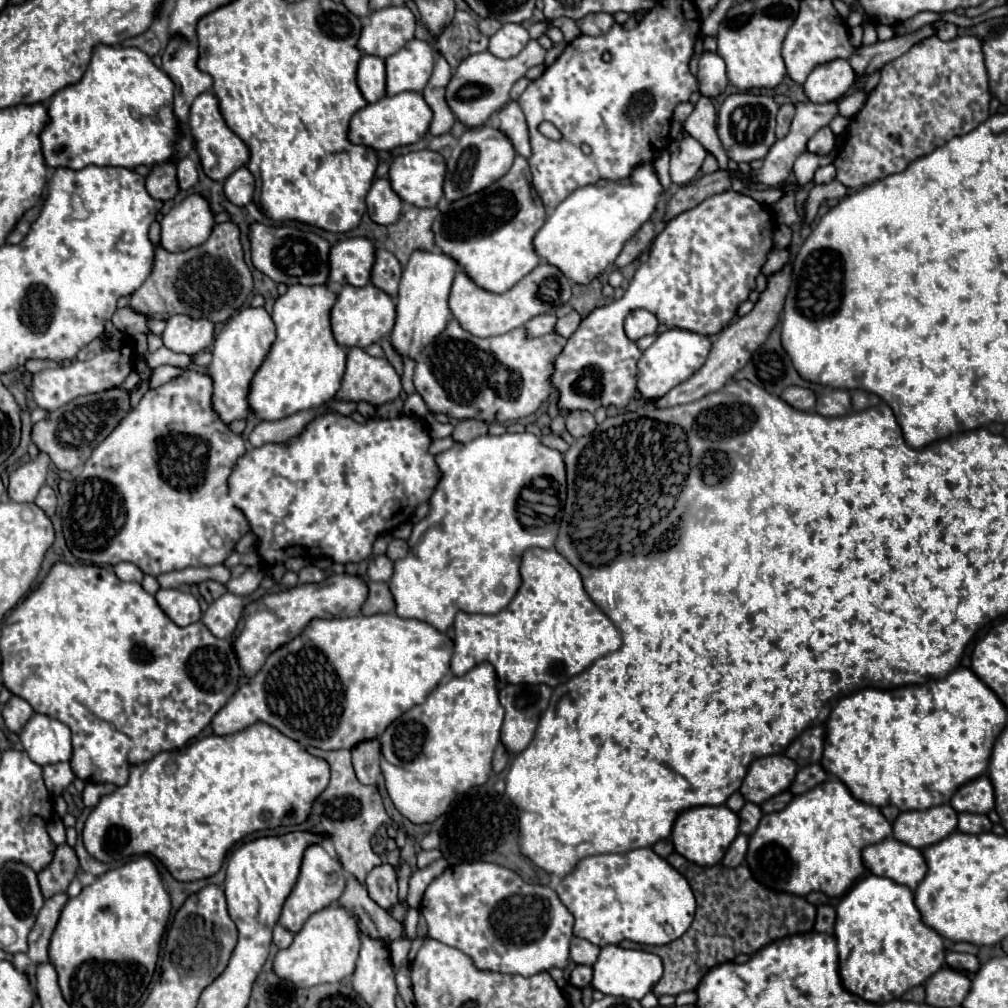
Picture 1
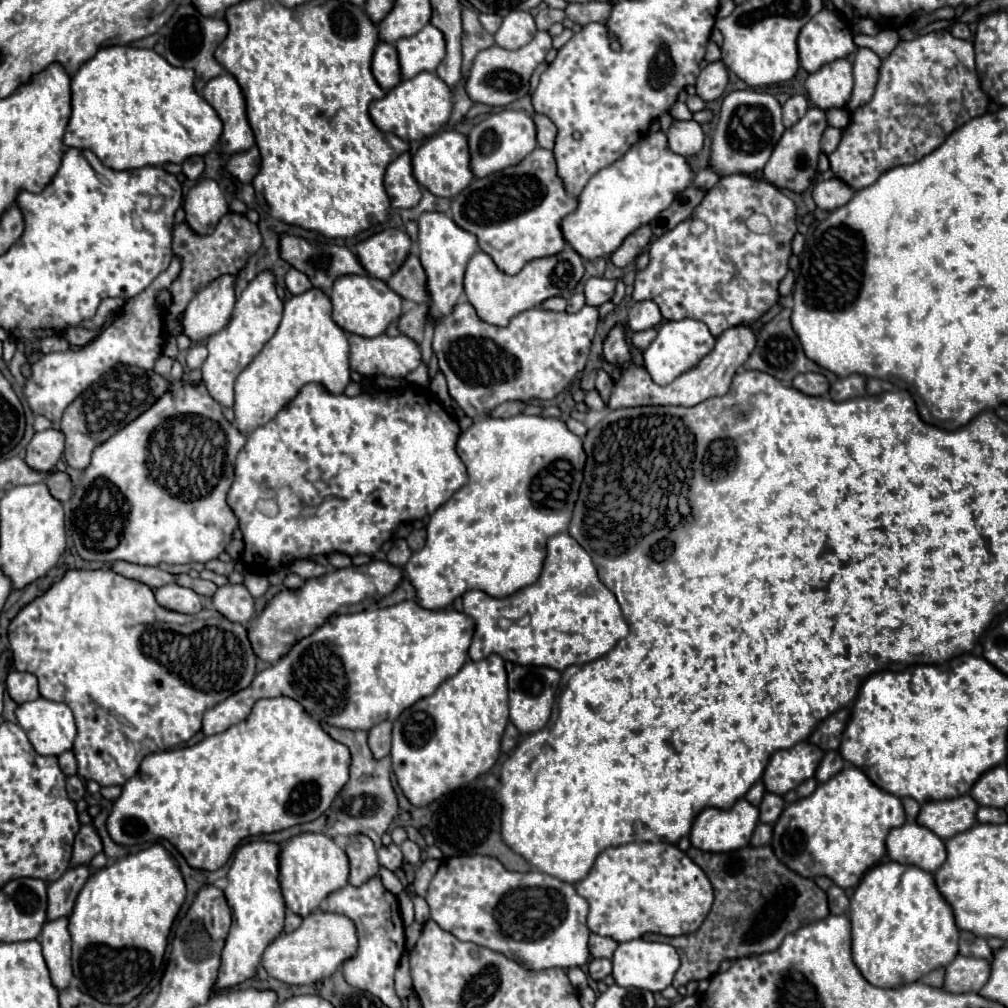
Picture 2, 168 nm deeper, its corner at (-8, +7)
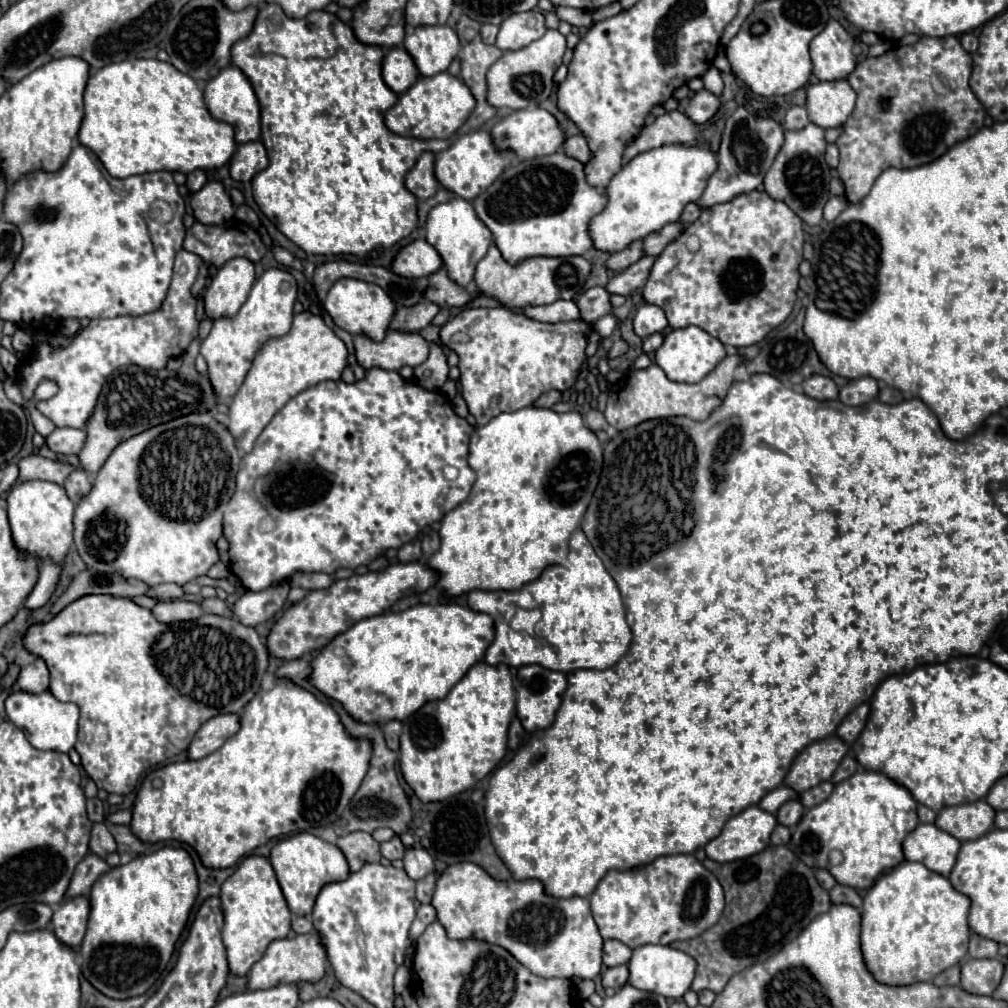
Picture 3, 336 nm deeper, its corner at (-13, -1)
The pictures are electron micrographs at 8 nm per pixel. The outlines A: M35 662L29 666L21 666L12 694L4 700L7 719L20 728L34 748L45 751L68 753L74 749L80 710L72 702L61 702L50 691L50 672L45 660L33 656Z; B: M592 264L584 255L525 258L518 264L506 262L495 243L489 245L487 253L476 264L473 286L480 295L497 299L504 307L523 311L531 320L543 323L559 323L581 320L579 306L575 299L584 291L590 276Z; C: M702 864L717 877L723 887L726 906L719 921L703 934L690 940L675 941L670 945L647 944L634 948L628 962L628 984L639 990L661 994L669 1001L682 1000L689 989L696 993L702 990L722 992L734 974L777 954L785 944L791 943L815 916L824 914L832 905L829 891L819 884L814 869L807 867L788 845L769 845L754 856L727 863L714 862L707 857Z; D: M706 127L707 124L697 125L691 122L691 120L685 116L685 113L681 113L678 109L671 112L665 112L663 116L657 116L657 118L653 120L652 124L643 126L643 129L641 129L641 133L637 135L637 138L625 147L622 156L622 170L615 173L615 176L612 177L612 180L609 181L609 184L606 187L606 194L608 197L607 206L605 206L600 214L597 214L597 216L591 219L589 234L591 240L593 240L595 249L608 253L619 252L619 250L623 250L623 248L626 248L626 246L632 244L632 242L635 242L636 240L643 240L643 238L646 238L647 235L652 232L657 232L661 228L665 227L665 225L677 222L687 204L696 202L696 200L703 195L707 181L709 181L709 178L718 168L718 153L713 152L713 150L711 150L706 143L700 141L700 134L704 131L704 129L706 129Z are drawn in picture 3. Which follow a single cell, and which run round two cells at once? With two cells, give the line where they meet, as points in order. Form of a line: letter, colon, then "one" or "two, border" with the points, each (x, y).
A: two, border (14, 688), (24, 689), (32, 693), (49, 689)
B: two, border (574, 300), (572, 298), (557, 299), (550, 303), (529, 304), (521, 310)
C: two, border (670, 945), (688, 953), (696, 963), (690, 989)
D: two, border (700, 141), (692, 144), (663, 143), (635, 155), (622, 167)

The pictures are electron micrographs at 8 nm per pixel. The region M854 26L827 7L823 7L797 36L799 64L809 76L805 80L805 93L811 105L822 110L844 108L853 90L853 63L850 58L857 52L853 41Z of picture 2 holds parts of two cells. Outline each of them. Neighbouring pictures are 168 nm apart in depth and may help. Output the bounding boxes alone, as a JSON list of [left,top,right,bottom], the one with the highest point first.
[[797,7,857,73],[805,58,853,110]]

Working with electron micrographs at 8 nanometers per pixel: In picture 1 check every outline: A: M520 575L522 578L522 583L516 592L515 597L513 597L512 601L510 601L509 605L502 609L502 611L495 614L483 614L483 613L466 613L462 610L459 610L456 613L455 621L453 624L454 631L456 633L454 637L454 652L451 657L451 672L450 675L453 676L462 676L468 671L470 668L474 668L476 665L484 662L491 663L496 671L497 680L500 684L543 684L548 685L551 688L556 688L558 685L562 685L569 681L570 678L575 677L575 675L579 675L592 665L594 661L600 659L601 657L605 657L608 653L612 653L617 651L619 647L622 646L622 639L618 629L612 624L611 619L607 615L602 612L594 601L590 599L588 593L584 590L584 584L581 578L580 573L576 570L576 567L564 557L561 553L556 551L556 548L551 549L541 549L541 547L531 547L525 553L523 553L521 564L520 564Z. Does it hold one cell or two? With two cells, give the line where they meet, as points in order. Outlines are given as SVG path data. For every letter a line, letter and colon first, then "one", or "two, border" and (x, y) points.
A: one

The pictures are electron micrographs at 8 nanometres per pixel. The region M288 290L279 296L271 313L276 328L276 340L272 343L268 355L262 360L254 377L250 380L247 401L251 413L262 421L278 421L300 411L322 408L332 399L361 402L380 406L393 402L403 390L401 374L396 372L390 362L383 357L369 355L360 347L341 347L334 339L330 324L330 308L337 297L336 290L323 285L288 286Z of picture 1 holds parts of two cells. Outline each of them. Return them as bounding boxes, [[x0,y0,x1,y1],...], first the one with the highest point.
[[247,285,347,421],[334,347,402,406]]

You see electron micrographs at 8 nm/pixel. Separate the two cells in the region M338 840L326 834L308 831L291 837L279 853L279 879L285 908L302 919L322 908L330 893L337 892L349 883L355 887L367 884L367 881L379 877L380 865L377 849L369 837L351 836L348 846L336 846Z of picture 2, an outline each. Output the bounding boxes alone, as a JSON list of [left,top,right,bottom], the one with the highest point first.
[[279,831,349,919],[344,835,381,887]]

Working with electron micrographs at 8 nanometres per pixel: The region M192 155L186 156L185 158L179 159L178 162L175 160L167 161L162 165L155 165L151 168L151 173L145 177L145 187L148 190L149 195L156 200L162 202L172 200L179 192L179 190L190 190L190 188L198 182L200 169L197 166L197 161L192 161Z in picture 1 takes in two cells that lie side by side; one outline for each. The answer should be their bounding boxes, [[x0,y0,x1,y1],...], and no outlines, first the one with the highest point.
[[175,155,200,190],[145,160,179,202]]

